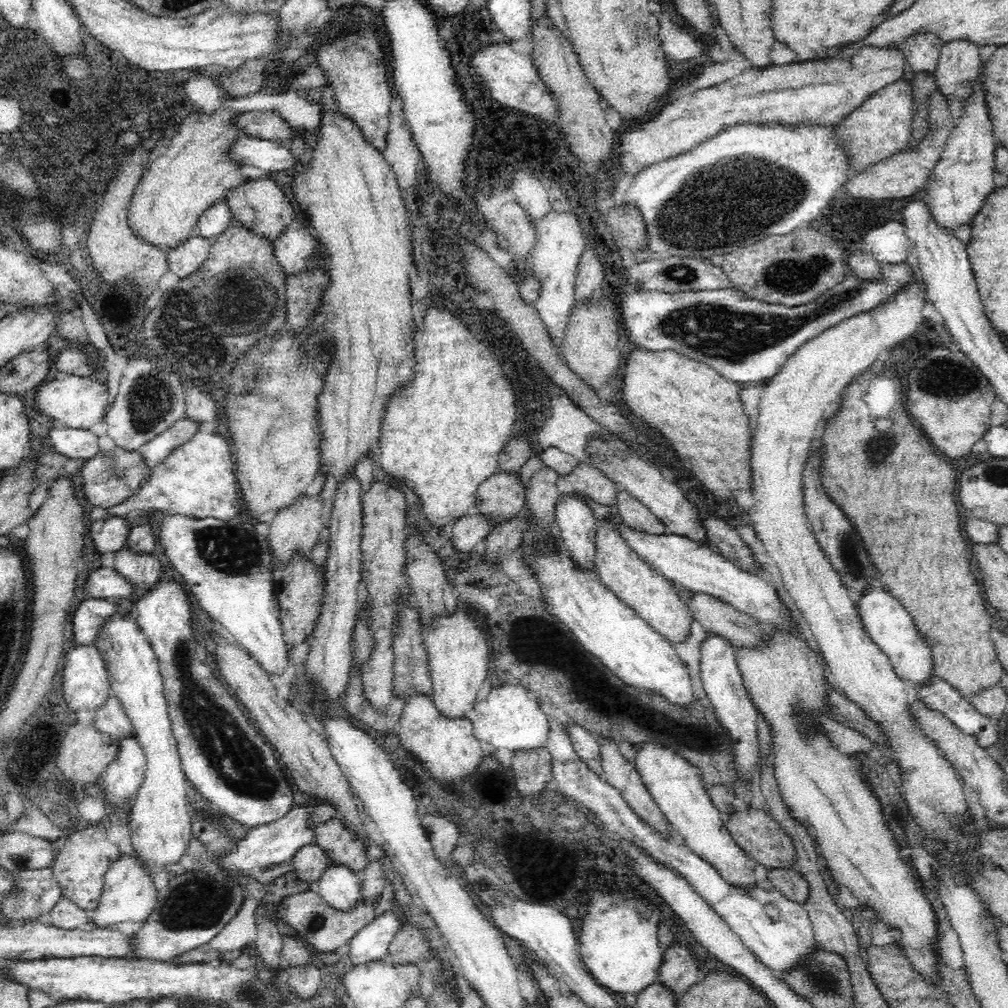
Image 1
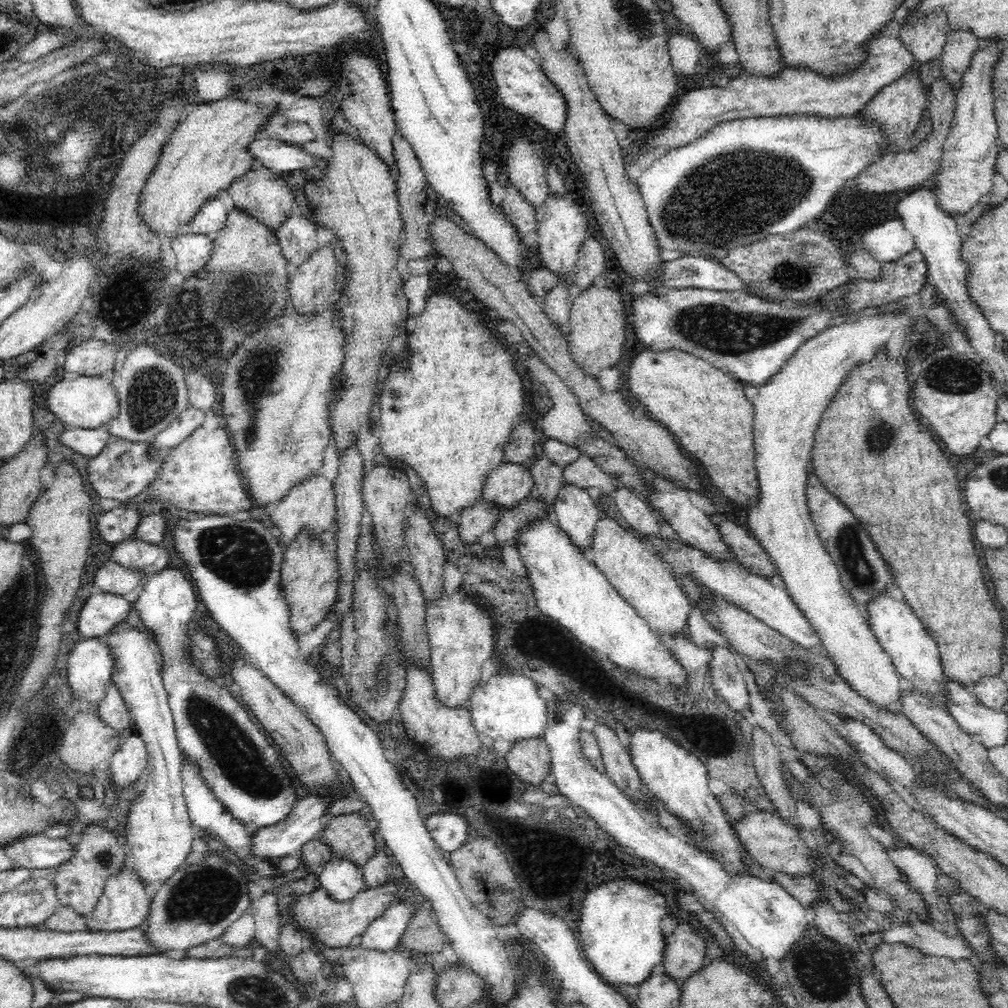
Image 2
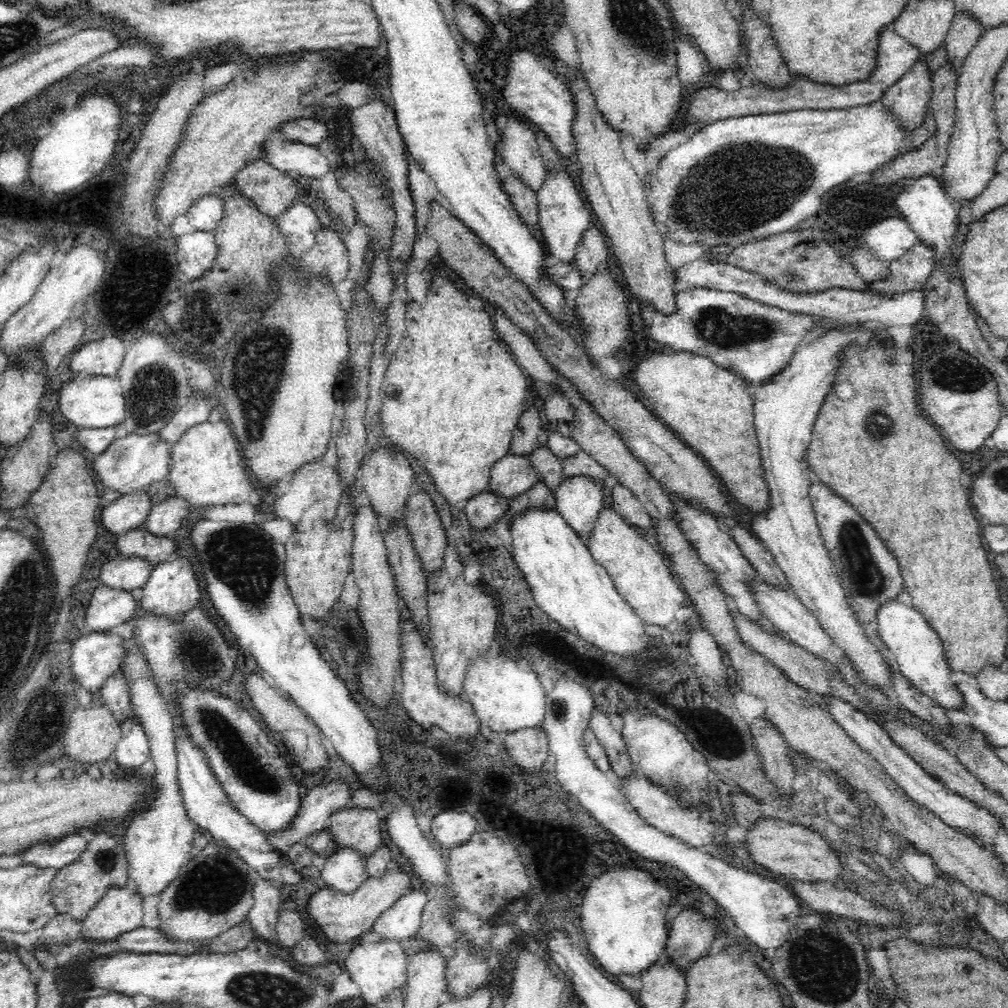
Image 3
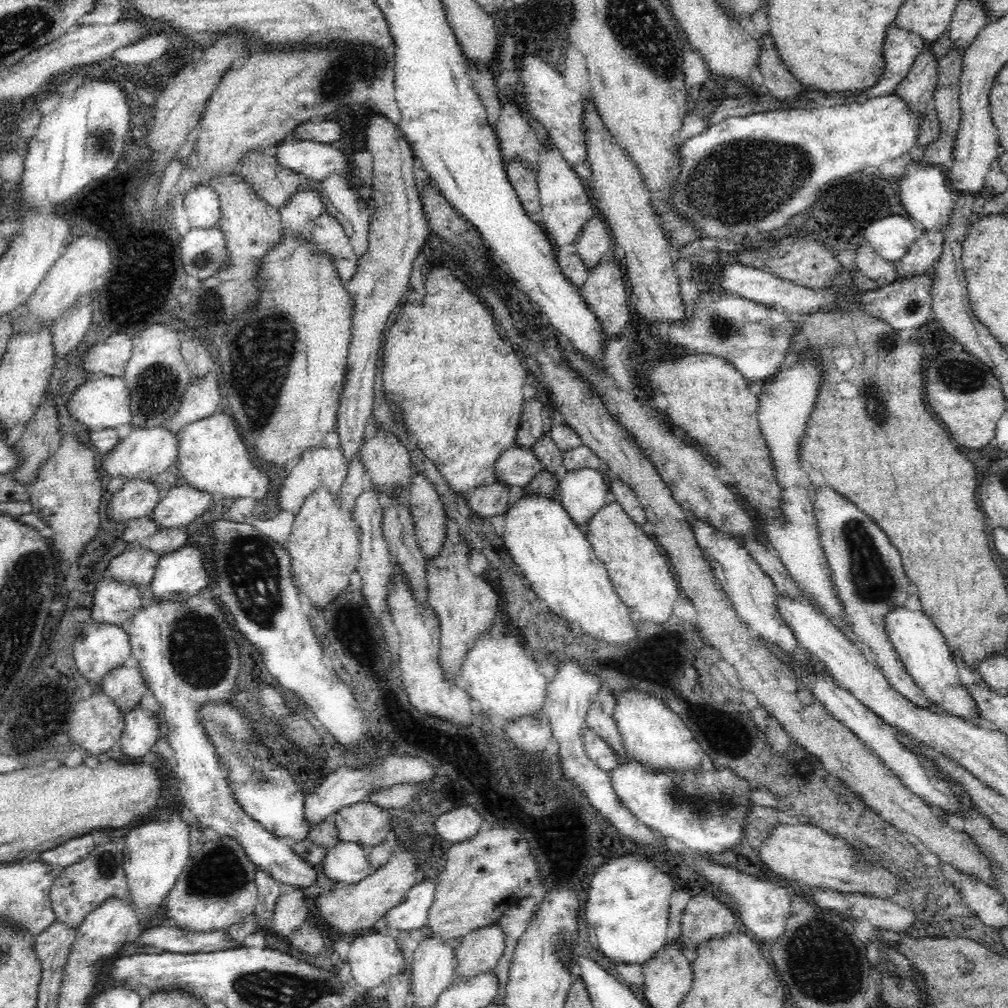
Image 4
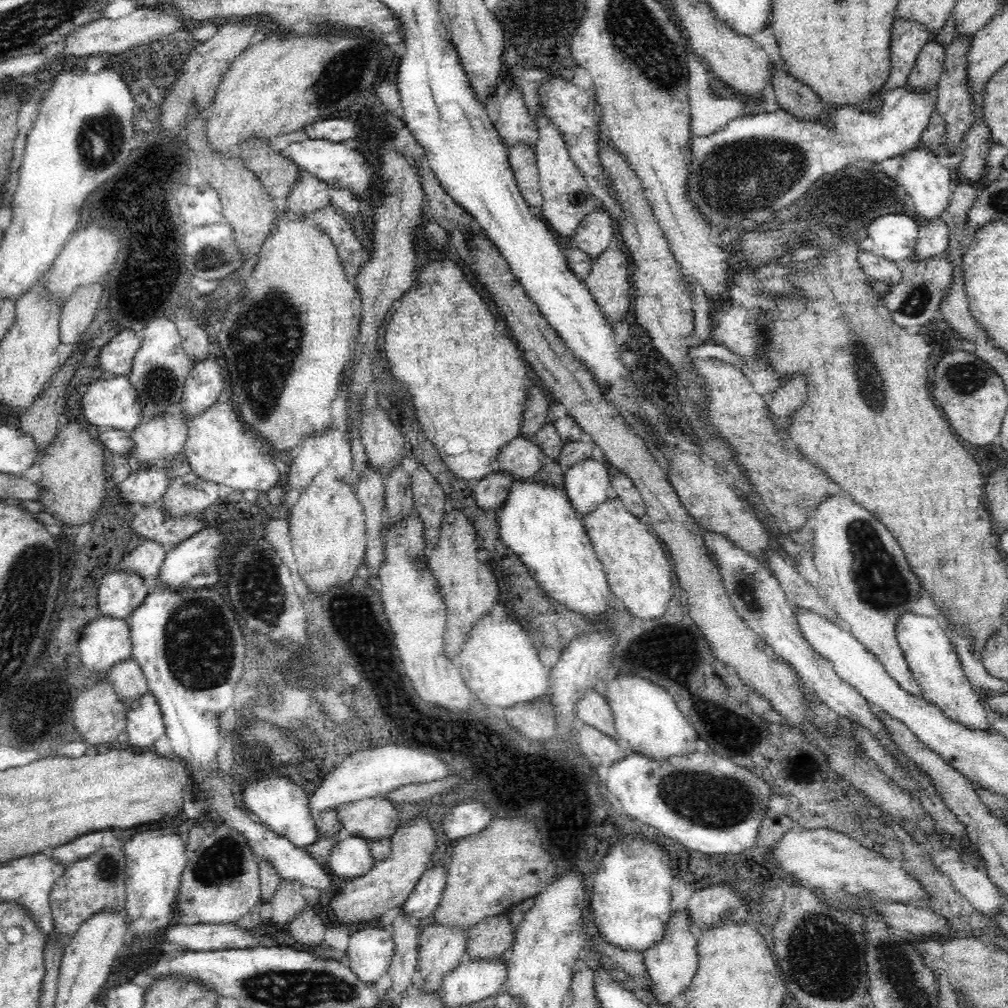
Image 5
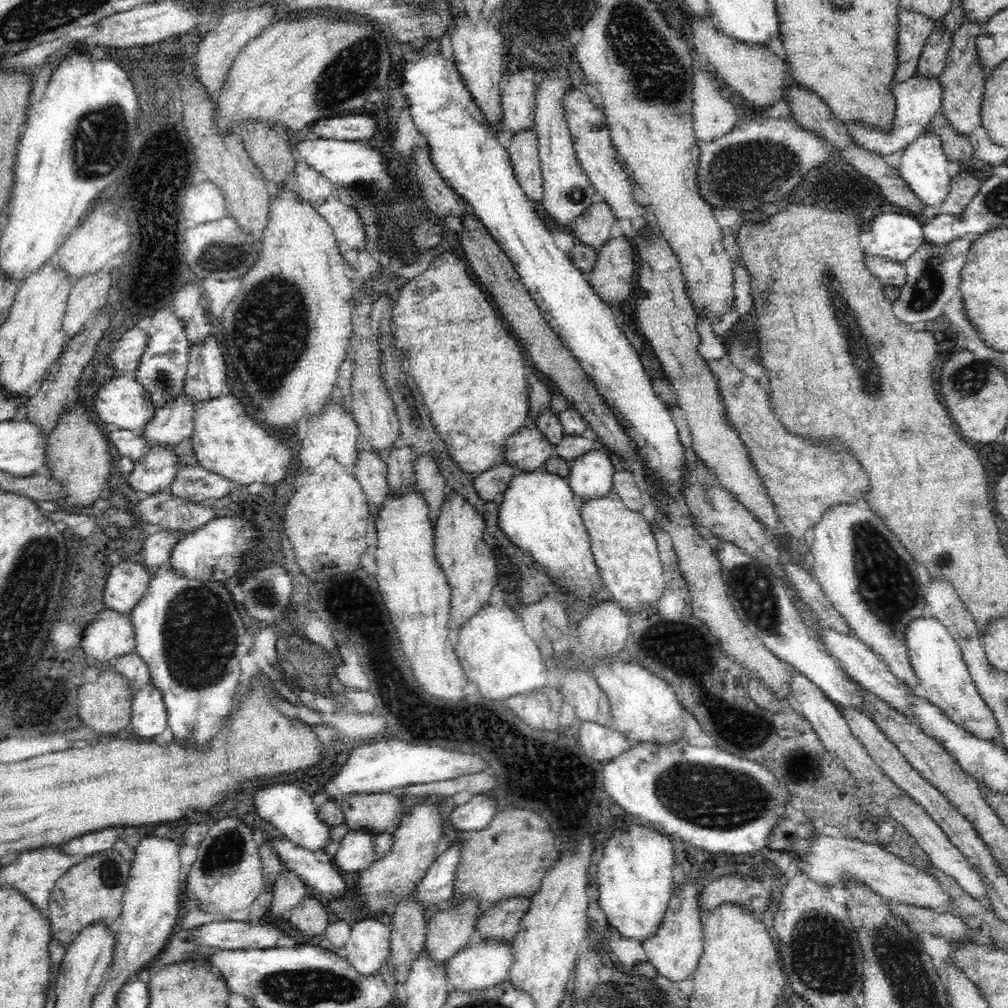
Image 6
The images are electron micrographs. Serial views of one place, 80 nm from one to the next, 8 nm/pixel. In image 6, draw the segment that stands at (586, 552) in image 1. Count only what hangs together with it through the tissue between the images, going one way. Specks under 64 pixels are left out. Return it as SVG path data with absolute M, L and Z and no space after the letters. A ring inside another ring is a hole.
M606 448L591 449L578 456L570 465L568 480L573 493L581 500L590 500L591 497L606 496L613 490L613 475L615 468L612 466L612 454Z

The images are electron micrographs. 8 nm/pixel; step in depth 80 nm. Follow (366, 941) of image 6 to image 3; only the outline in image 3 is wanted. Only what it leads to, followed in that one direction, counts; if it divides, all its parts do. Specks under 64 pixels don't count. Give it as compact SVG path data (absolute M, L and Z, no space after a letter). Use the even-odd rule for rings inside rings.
M385 940L361 944L357 941L348 956L343 959L344 968L351 974L354 984L361 990L361 998L364 1004L383 1005L386 996L399 988L404 991L407 981L408 959L404 948L396 940Z

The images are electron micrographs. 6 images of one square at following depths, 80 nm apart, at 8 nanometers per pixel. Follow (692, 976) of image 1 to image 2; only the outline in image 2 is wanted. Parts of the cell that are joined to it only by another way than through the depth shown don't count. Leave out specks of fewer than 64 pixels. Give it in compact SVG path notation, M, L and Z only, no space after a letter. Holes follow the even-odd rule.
M682 921L665 938L663 962L666 973L682 984L692 972L702 968L706 960L706 936L698 928L690 927L690 922Z

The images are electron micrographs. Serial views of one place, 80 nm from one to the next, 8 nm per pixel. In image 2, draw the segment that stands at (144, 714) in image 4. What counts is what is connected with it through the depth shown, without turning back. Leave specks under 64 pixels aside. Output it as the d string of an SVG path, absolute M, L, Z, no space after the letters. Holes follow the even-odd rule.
M133 726L122 730L118 750L106 765L113 786L118 790L130 788L147 768L147 754L144 741Z

